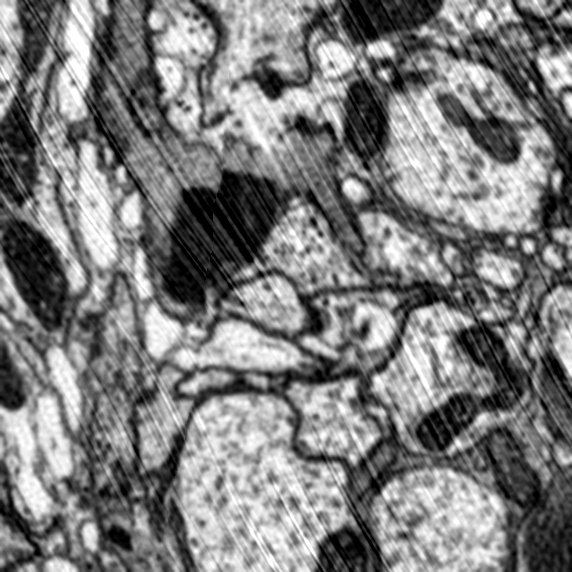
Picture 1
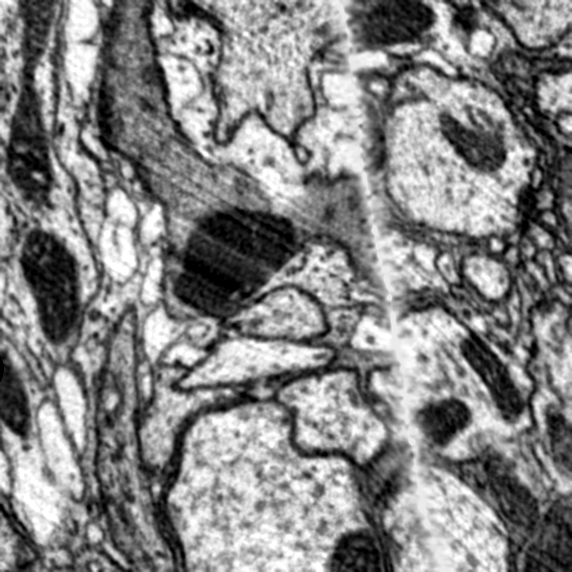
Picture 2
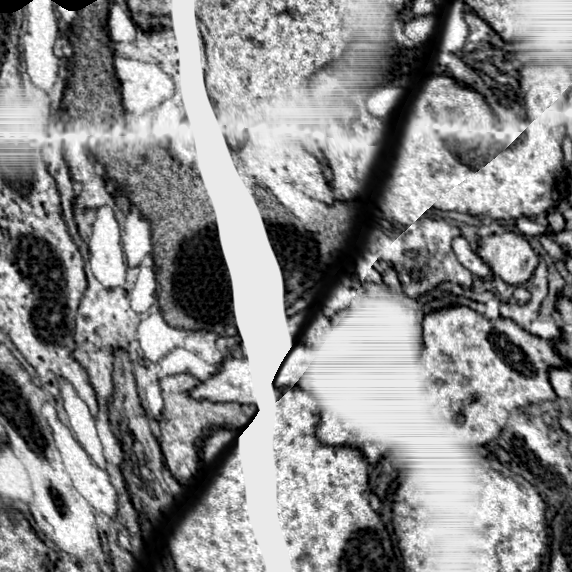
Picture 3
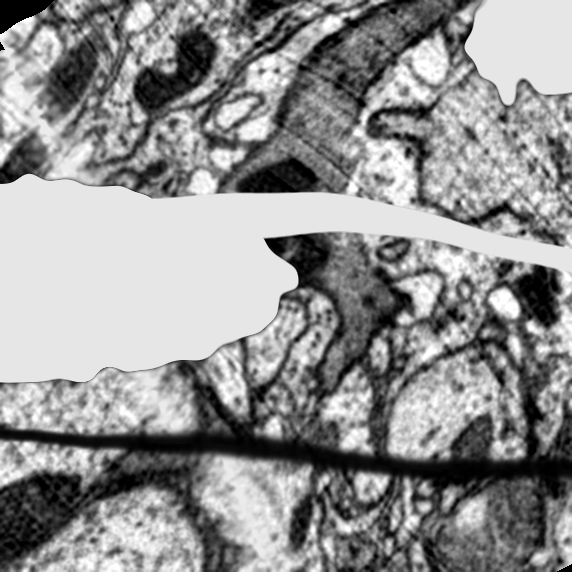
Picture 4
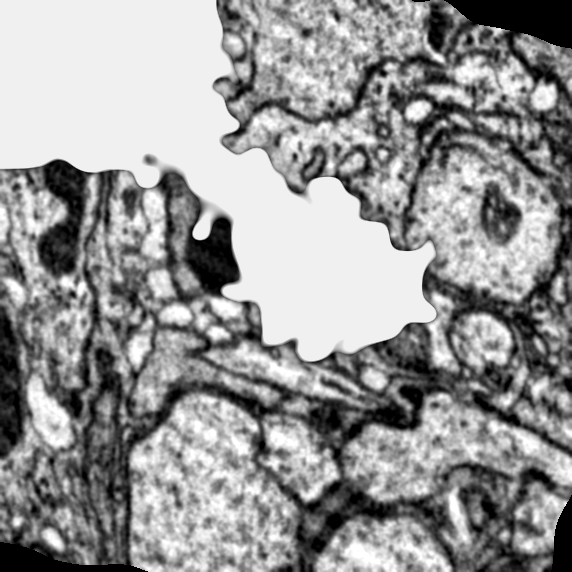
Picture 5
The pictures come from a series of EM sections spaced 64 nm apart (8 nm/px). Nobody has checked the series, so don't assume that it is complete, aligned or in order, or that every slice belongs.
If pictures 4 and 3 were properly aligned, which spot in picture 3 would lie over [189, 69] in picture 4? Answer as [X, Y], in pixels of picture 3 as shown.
[48, 272]

